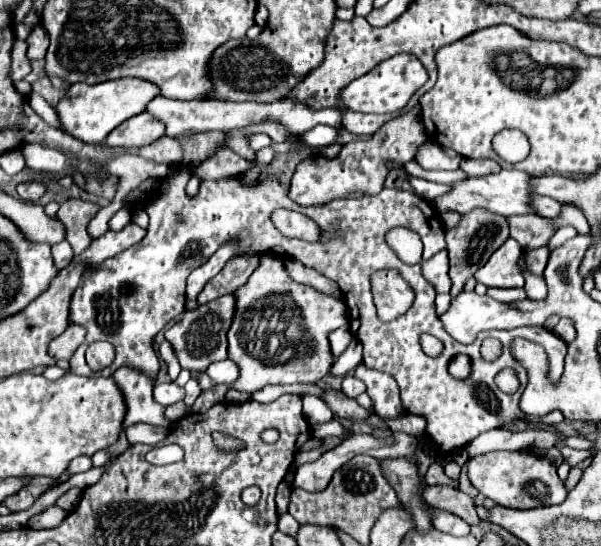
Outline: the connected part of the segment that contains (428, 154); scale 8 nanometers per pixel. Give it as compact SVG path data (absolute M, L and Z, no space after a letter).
M425 143L419 147L417 163L423 169L457 169L461 163L461 157L447 147Z

